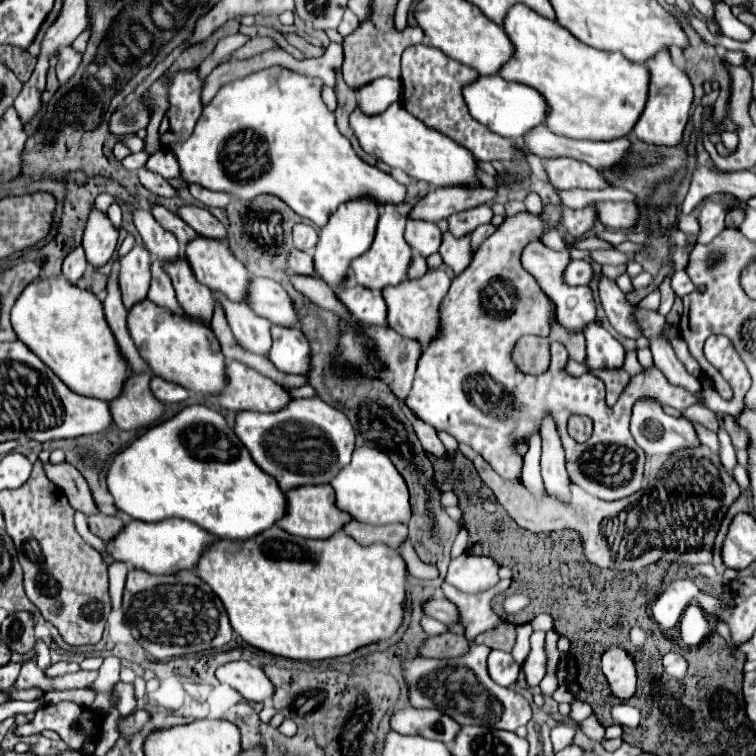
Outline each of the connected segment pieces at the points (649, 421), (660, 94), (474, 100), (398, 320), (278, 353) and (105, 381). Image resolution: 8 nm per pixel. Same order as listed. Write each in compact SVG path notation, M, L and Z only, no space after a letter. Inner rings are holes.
M636 402L634 404L630 432L632 432L634 440L636 440L636 444L646 452L646 456L648 458L658 458L658 460L664 460L664 458L668 458L674 452L684 450L684 448L698 448L698 446L702 446L694 426L686 418L682 418L682 416L680 418L668 416L666 412L662 412L662 408L658 404L652 404L652 402Z
M668 52L656 54L652 62L648 62L652 78L650 78L650 92L648 92L648 106L640 116L640 122L634 126L634 134L638 140L652 144L652 146L678 146L684 138L684 128L690 120L690 110L694 102L694 88L684 70L680 70Z
M480 76L476 82L464 88L464 100L468 104L472 118L488 126L492 132L512 138L512 140L520 140L530 130L544 124L550 112L546 98L538 90L518 84L518 82L508 82L500 76Z
M430 270L420 280L404 280L400 286L388 286L388 290L382 290L388 304L388 326L400 336L416 340L424 350L440 332L440 302L448 292L450 282L452 280L446 272Z
M272 326L272 350L268 358L278 370L286 374L308 374L310 352L310 340L302 330Z
M62 276L36 278L12 308L12 326L18 338L68 382L70 390L106 402L122 394L130 378L130 366L106 322L102 302L92 292L80 290Z

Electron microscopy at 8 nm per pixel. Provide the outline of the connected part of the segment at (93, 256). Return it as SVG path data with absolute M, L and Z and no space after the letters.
M92 210L82 240L88 264L92 264L94 268L102 268L104 264L108 264L108 260L116 250L116 242L118 242L118 230L112 226L108 216L104 216L98 210Z

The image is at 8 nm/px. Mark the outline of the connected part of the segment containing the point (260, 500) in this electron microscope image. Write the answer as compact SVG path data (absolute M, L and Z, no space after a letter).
M200 404L184 408L174 418L138 436L124 452L114 456L106 480L116 508L136 520L160 522L166 518L184 518L228 540L250 540L272 528L288 512L286 494L280 490L276 478L252 460L220 412Z

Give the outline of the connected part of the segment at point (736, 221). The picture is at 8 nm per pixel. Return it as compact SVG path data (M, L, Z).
M736 208L736 210L726 212L726 226L728 228L738 228L742 222L744 222L744 208Z

